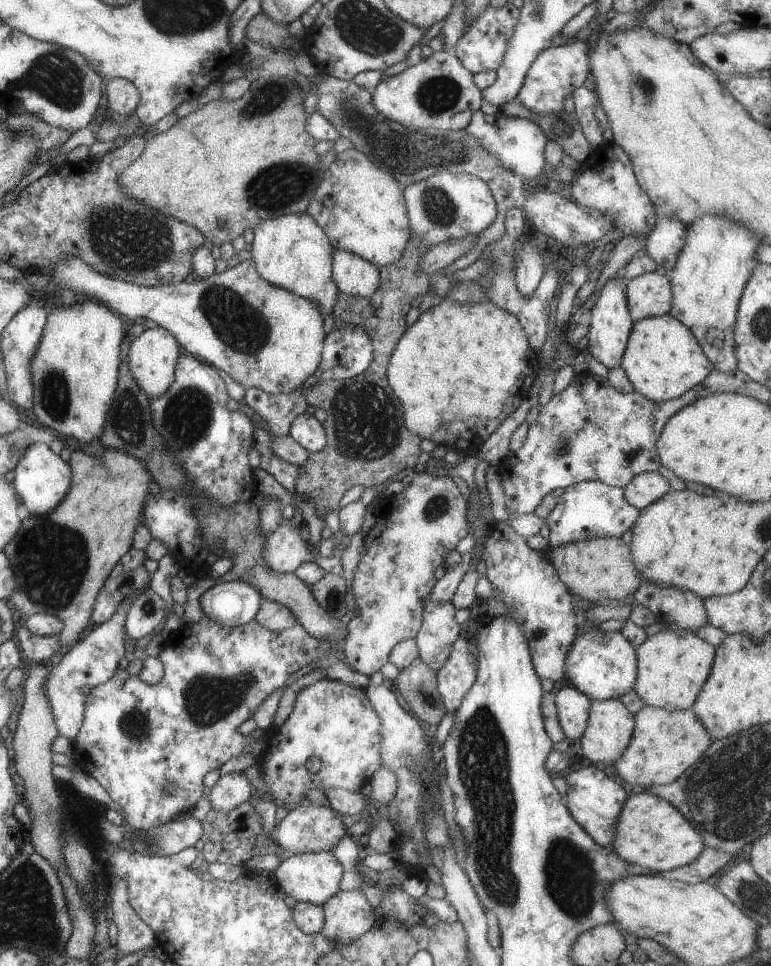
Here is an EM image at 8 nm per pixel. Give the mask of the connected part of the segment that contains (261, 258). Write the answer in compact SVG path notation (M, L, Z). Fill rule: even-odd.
M308 212L263 220L254 228L254 240L249 248L262 279L312 300L324 318L333 314L332 308L339 294L332 272L334 248L322 227Z

